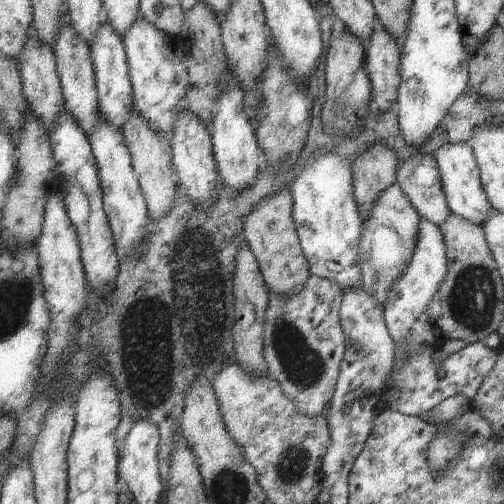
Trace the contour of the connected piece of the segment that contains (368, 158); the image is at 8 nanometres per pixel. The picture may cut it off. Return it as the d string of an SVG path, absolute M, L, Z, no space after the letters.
M377 138L361 148L350 163L353 201L361 221L367 218L377 196L395 183L396 160L395 152Z

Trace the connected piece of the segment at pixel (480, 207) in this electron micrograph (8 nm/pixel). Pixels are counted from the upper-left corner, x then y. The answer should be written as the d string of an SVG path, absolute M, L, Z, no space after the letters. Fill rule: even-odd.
M445 142L443 146L433 150L433 156L440 173L445 204L450 213L480 226L490 206L481 188L478 168L471 148L465 142Z

